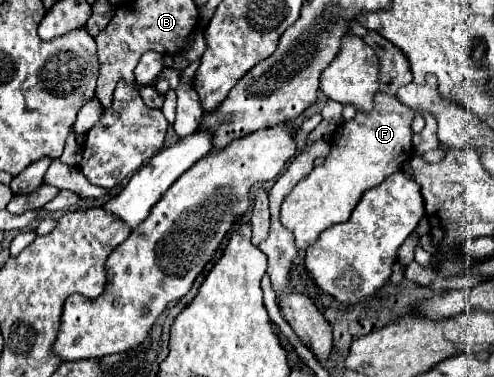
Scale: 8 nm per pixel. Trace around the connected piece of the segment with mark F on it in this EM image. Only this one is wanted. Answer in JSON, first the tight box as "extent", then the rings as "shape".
{"extent":[280,94,416,250],"shape":[[[380,94],[374,98],[370,112],[358,112],[332,134],[332,150],[322,166],[316,166],[294,190],[284,198],[280,216],[282,224],[294,234],[298,250],[312,246],[320,234],[336,222],[346,222],[364,190],[380,184],[386,176],[398,172],[414,156],[412,120],[416,112],[404,106],[396,96]]]}

